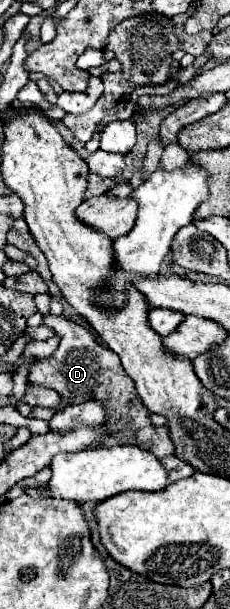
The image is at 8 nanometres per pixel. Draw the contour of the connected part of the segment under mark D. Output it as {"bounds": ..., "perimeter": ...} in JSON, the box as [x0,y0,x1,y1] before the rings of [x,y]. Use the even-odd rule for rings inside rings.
{"bounds":[28,314,136,420],"perimeter":[[[46,314],[42,318],[42,324],[50,326],[60,336],[60,344],[52,356],[42,358],[30,366],[28,384],[52,388],[62,398],[70,400],[70,404],[84,404],[88,400],[98,400],[104,404],[108,418],[116,418],[116,420],[126,418],[130,404],[136,400],[136,388],[132,378],[124,372],[118,356],[110,348],[98,344],[84,326],[64,316]],[[98,362],[102,364],[98,366]]]}

